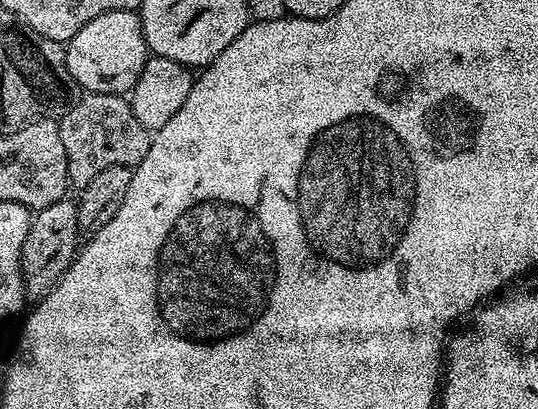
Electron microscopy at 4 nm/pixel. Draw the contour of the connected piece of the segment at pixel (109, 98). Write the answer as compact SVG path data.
M85 92L77 100L75 105L68 108L68 112L59 118L60 134L62 135L62 147L66 151L66 171L68 172L68 184L73 190L79 191L99 175L106 171L106 167L126 167L132 169L146 159L146 151L150 151L153 134L134 116L132 102L127 96L119 93L90 93Z

